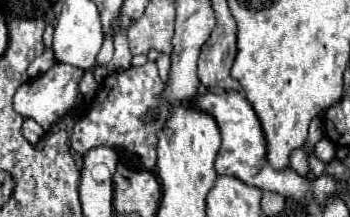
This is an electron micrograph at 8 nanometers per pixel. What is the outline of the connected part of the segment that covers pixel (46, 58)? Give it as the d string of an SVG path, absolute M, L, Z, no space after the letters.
M45 49L31 65L29 65L29 69L27 69L27 73L29 73L29 77L37 77L37 75L41 75L41 73L45 73L49 67L53 67L55 65L55 55L53 55L53 49Z

